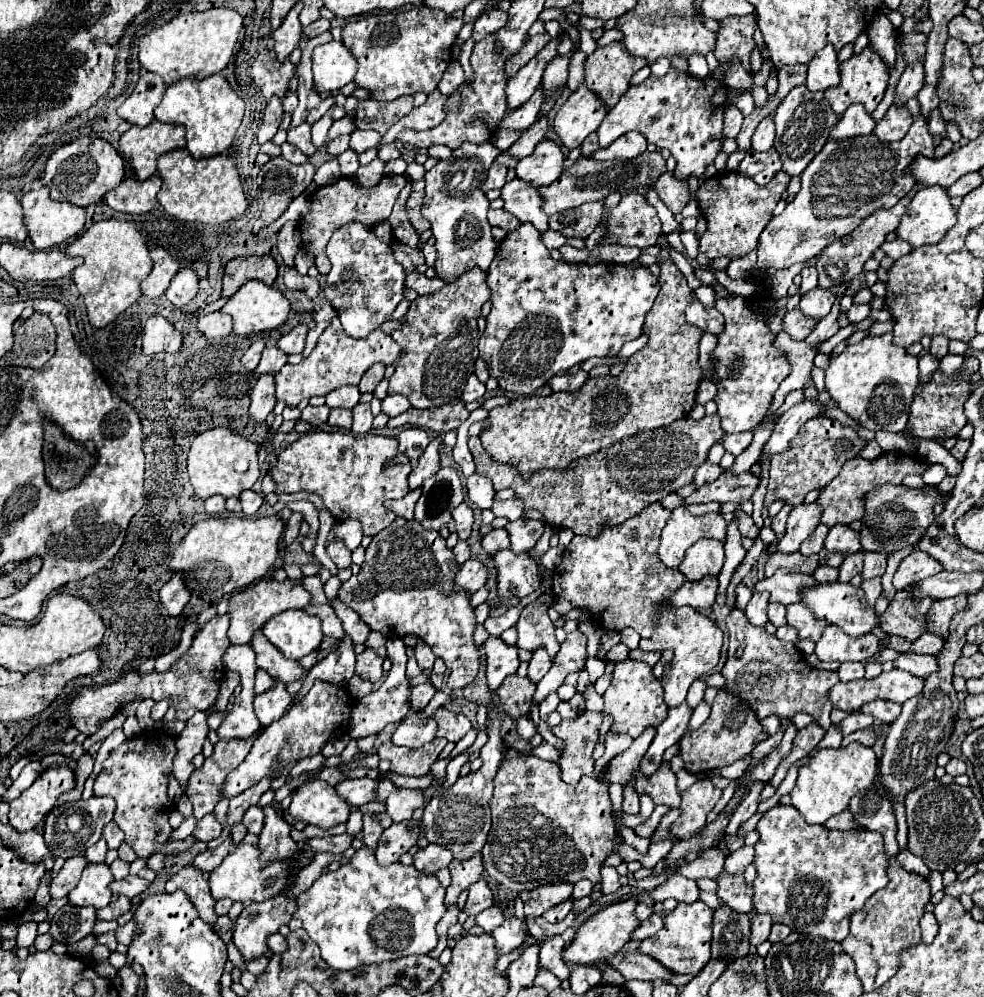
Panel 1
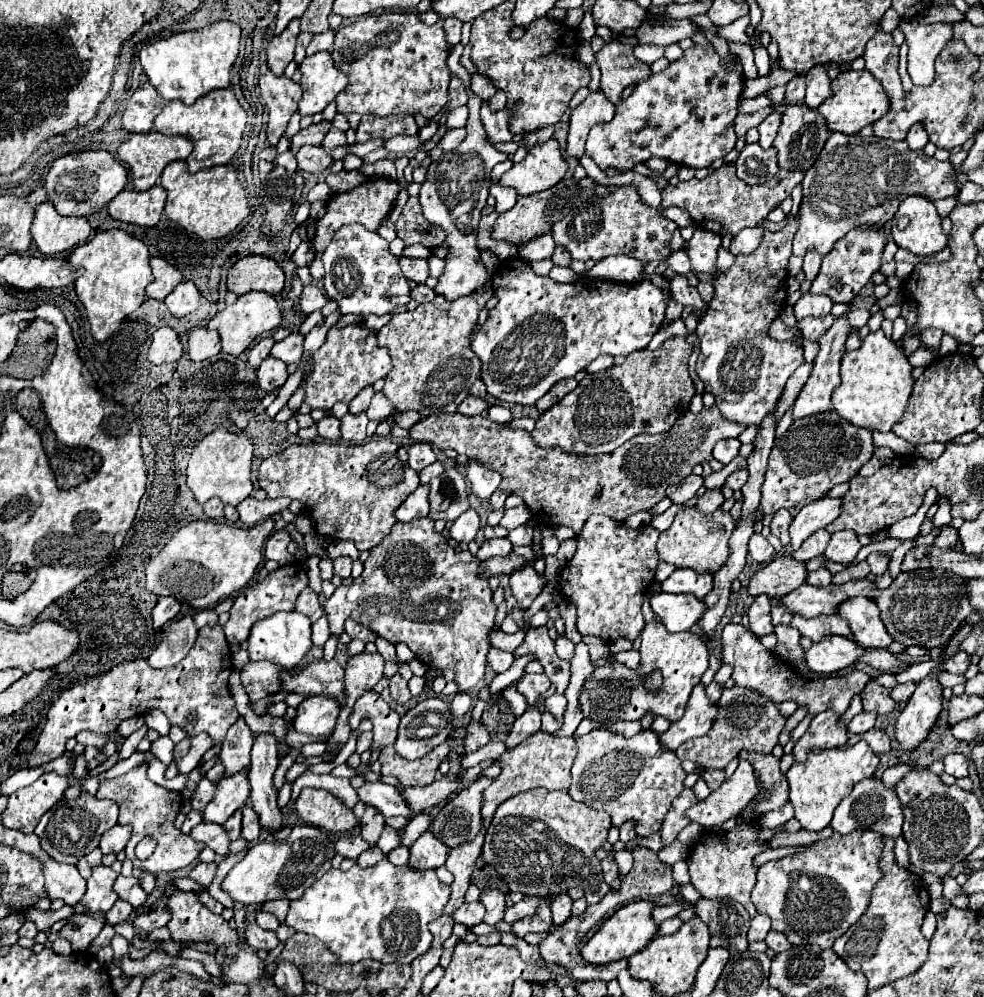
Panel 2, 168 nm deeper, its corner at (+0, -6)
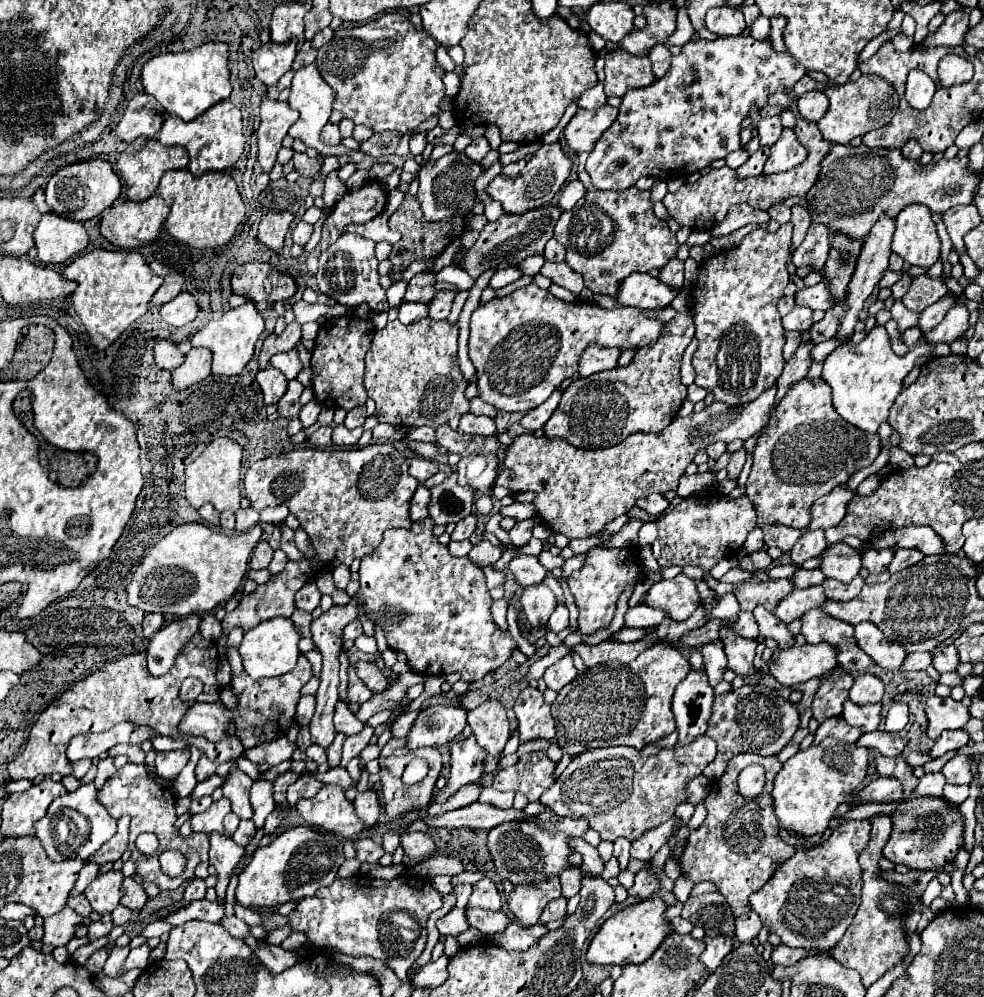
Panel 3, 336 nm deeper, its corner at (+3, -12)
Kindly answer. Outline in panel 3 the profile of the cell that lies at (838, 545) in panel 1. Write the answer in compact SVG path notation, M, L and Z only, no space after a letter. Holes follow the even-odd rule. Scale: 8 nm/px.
M834 543L822 553L822 573L842 583L850 583L860 573L860 567L860 553L846 543Z

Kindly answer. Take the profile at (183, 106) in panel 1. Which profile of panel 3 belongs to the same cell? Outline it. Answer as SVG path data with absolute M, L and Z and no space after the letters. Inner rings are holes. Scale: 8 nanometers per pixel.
M220 101L212 105L208 111L198 115L192 121L182 121L174 115L168 115L160 129L160 143L164 145L180 145L188 151L190 163L188 171L192 175L202 175L202 171L224 171L230 169L244 151L244 125L240 109L230 101Z

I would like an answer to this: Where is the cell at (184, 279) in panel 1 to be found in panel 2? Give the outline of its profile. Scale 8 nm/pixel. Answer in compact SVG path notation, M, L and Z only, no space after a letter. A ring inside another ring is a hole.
M183 281L165 297L165 303L175 317L185 317L201 305L201 293L197 291L195 283Z

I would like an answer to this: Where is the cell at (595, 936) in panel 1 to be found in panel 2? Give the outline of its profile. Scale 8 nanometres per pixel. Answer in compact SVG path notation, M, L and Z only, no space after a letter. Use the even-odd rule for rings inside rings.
M645 899L633 901L633 903L617 909L581 949L581 955L585 957L585 961L589 961L593 965L603 965L609 961L627 959L629 955L635 955L637 951L645 949L647 943L657 935L657 929L659 929L659 925L653 919L653 909L655 909L655 903L653 901L649 903Z

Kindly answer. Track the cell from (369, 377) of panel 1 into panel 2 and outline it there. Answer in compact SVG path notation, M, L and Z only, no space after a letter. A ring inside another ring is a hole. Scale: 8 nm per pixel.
M365 387L365 389L363 389L363 391L349 403L349 413L359 415L359 413L367 411L367 409L369 409L369 401L371 401L371 397L373 397L373 387Z

